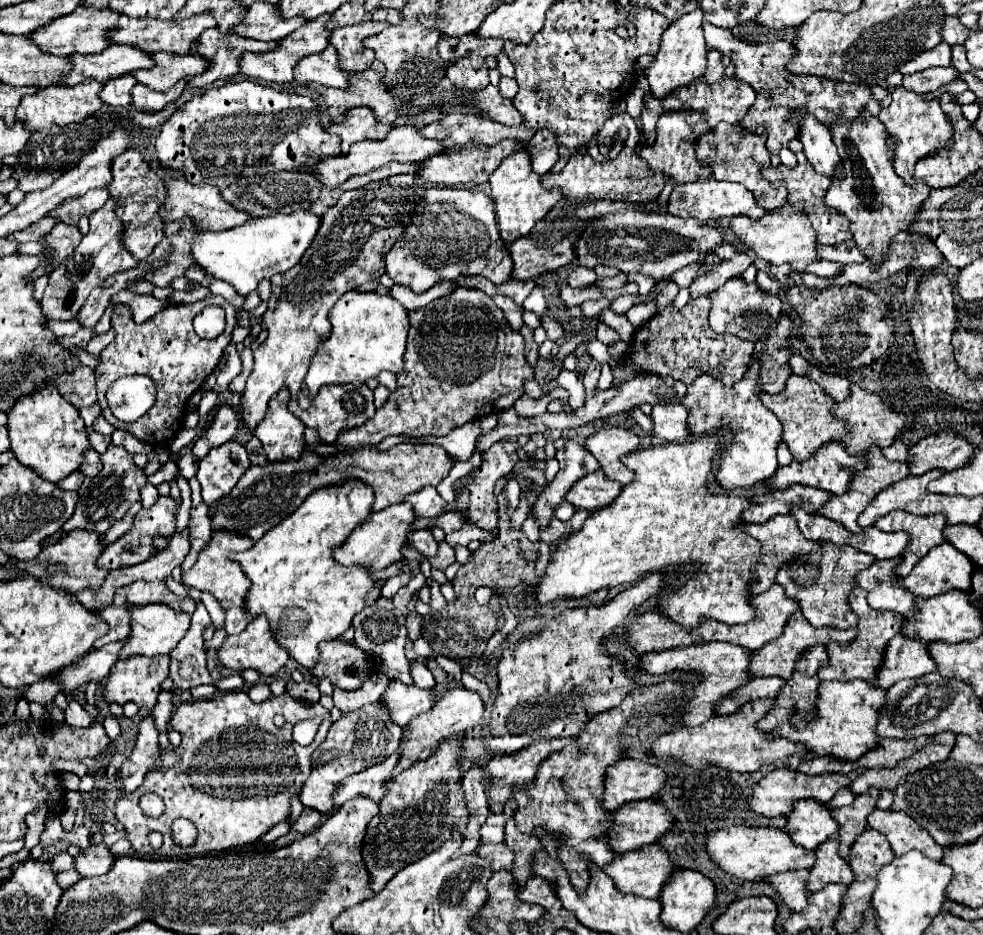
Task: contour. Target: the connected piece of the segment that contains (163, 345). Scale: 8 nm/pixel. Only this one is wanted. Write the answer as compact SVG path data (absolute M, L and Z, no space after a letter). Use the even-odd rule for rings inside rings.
M208 296L194 304L166 306L164 310L160 310L158 314L154 314L150 320L146 320L142 324L134 322L130 306L118 304L112 314L112 328L116 332L116 338L102 350L102 354L100 354L102 364L96 370L98 404L102 406L102 416L112 426L126 430L132 436L136 436L148 444L160 444L160 442L172 440L174 434L182 426L182 416L184 416L186 402L188 402L190 394L200 390L200 386L204 384L208 374L212 374L214 368L218 366L220 358L224 356L224 348L230 344L230 334L232 334L234 326L236 326L236 310L222 296ZM212 304L224 304L226 330L216 340L204 340L194 332L192 320L204 306L212 306ZM130 374L148 374L156 384L158 396L156 396L156 404L144 416L140 416L136 422L122 422L110 412L108 402L106 402L106 390L118 378L130 376Z

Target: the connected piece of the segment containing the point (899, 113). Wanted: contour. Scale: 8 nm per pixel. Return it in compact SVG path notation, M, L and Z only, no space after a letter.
M896 86L892 90L892 102L888 108L884 108L878 116L886 130L898 140L898 148L894 152L894 170L898 176L902 176L908 184L912 182L914 164L928 156L938 152L940 148L946 148L952 140L952 126L948 116L942 112L938 100L924 100L912 90L906 90L904 86Z

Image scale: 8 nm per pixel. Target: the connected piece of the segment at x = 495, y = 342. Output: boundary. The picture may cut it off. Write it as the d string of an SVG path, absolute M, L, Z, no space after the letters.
M460 288L456 290L456 294L448 294L448 298L438 298L436 302L432 302L432 306L424 306L424 310L408 314L410 332L404 354L404 370L398 374L398 388L388 396L386 404L378 408L366 424L339 434L332 444L338 448L338 452L372 448L392 434L404 434L408 438L446 436L466 422L478 420L492 412L500 412L492 408L512 408L514 402L524 394L524 382L534 378L534 368L524 356L524 340L520 332L514 332L508 326L502 310L492 306L490 302L494 300L480 290Z

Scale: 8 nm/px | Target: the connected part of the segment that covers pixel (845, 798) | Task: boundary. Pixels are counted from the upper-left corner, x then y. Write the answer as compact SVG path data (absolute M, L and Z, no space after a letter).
M842 788L842 790L838 790L838 794L826 804L828 808L838 808L838 806L844 806L844 804L852 804L854 802L854 794L852 794L852 790L850 788Z

